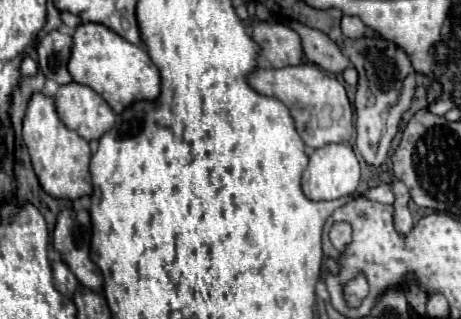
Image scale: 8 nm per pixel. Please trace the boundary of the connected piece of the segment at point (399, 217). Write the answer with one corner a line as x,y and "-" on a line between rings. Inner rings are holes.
398,178
390,180
392,192
394,192
394,226
398,230
398,234
408,234
412,230
412,216
408,210
408,202
410,202
410,194
408,188
404,186
404,182
400,182

